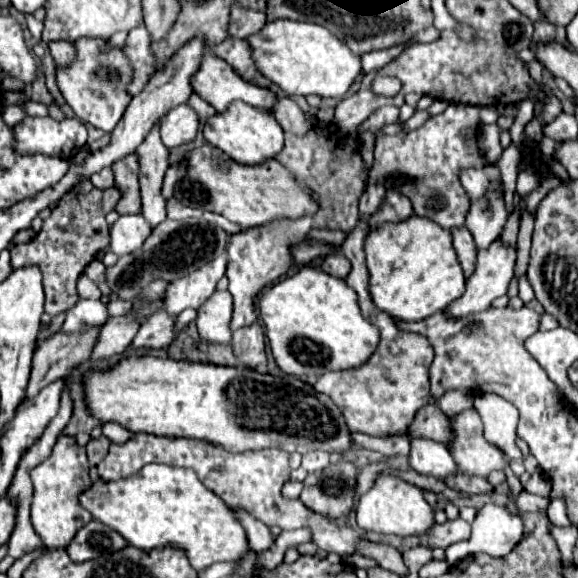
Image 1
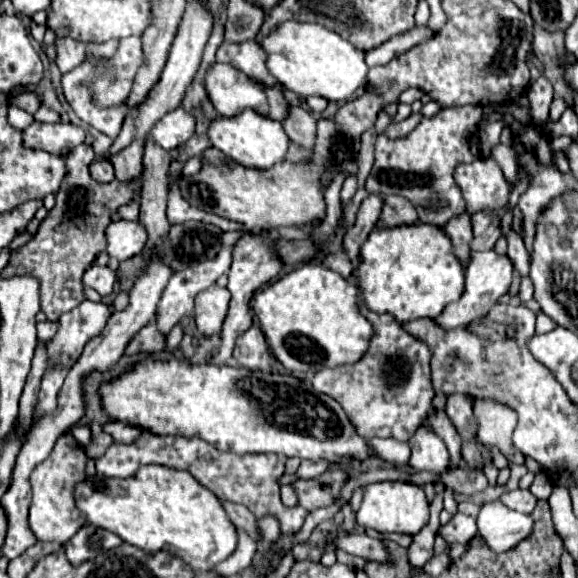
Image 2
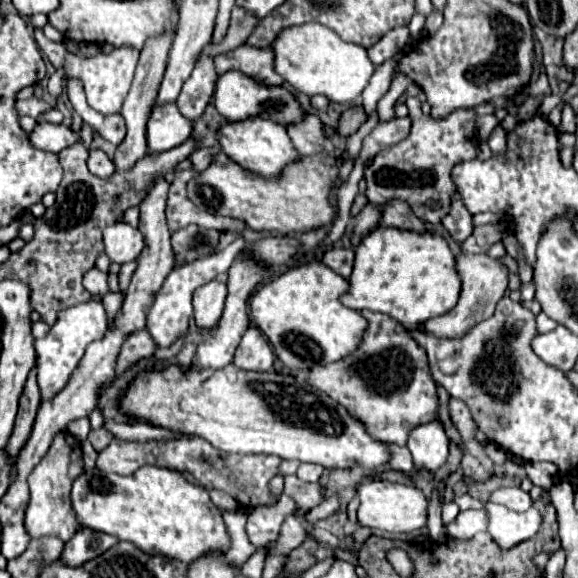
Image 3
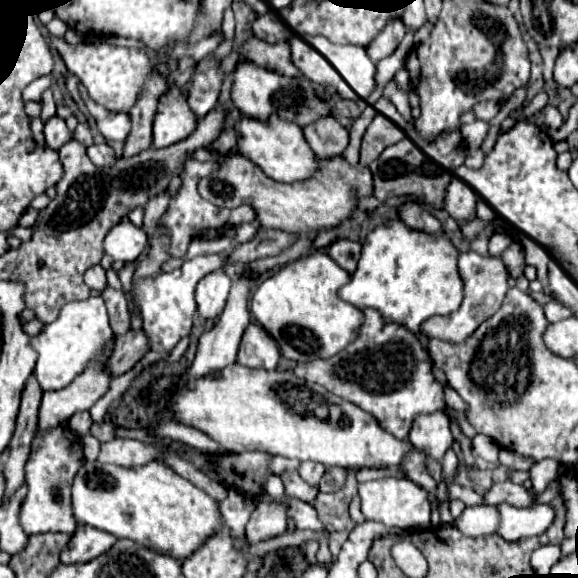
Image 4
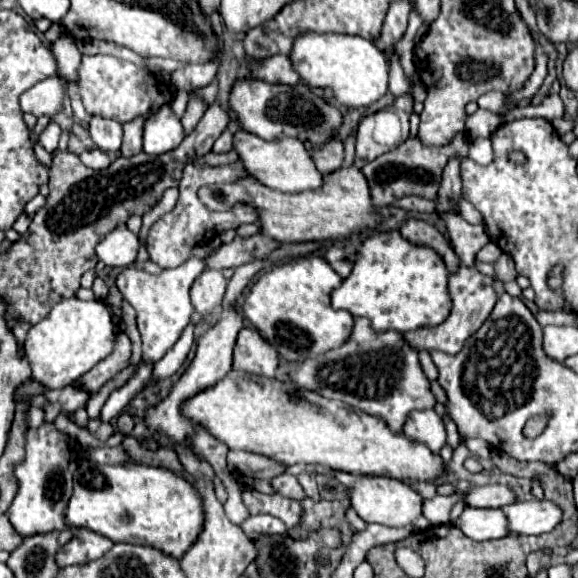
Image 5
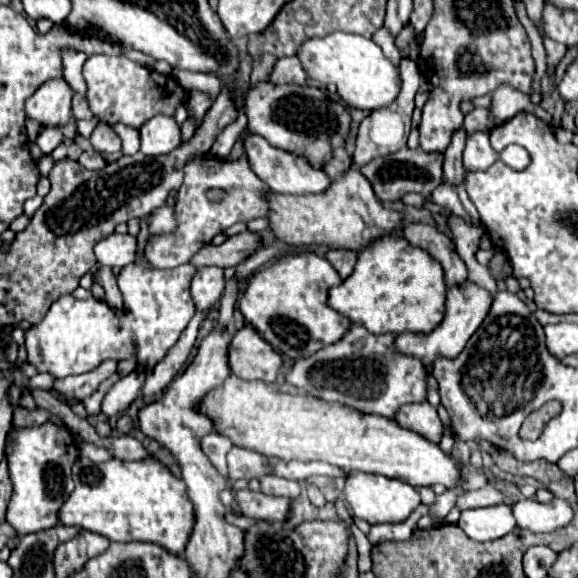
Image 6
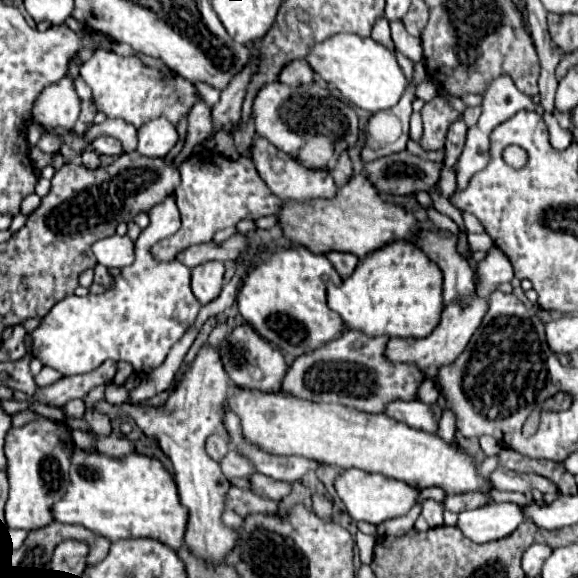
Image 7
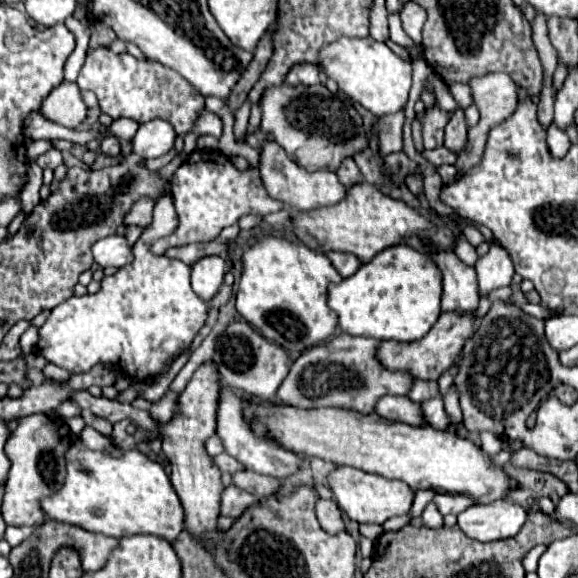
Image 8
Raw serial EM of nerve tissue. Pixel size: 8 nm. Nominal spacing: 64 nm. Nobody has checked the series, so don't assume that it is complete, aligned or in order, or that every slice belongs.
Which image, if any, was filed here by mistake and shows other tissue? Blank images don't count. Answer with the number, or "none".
none

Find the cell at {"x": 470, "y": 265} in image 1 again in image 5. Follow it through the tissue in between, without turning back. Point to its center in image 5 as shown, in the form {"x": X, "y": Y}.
{"x": 451, "y": 187}

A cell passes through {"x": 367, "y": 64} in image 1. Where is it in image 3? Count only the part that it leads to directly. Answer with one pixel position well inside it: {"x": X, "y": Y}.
{"x": 390, "y": 46}

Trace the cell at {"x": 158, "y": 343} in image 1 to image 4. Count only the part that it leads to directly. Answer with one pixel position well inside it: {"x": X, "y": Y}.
{"x": 129, "y": 348}

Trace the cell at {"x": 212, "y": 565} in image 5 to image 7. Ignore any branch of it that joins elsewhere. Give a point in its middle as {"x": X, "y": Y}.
{"x": 195, "y": 410}

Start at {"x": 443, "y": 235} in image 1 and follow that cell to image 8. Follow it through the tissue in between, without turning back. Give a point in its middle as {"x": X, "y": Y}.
{"x": 397, "y": 297}

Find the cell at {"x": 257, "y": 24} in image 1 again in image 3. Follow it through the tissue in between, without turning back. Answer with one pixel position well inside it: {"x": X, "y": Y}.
{"x": 242, "y": 25}

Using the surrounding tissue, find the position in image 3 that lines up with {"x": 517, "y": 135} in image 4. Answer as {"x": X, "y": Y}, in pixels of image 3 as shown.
{"x": 525, "y": 127}

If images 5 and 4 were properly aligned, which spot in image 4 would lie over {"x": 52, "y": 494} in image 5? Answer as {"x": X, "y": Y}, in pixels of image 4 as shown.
{"x": 54, "y": 491}

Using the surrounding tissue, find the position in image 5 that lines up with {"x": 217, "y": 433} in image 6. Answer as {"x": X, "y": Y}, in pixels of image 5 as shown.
{"x": 217, "y": 433}

